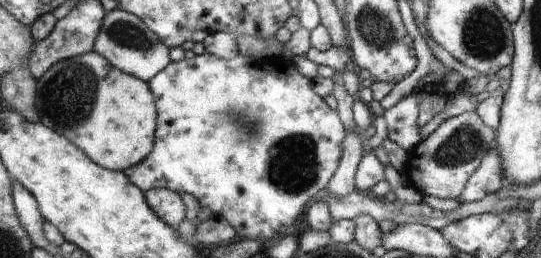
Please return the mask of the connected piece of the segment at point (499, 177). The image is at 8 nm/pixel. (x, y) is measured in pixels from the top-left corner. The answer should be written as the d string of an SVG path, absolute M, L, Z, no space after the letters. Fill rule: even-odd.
M492 149L484 156L478 171L468 181L467 189L463 190L463 197L458 197L456 201L460 204L476 202L507 186L508 183L504 179L504 169L500 165L502 165L500 155L496 149Z

